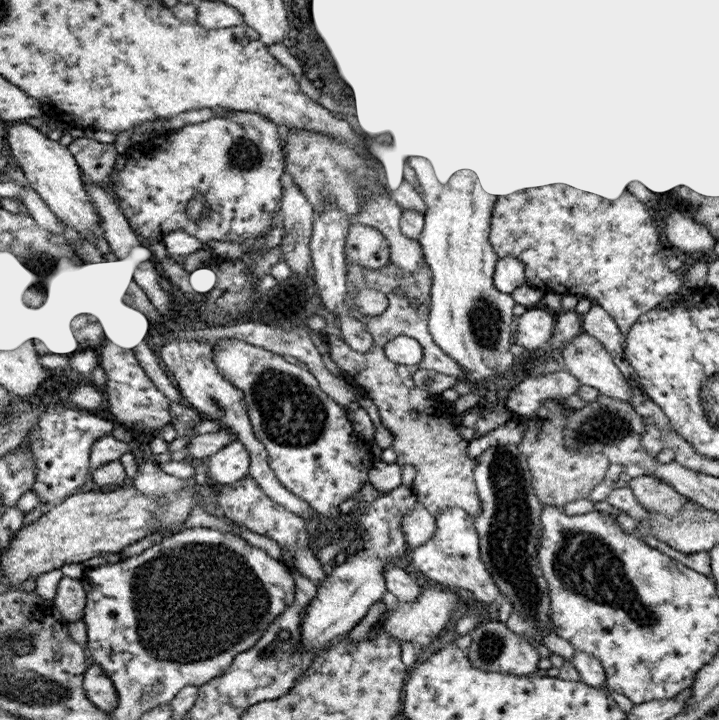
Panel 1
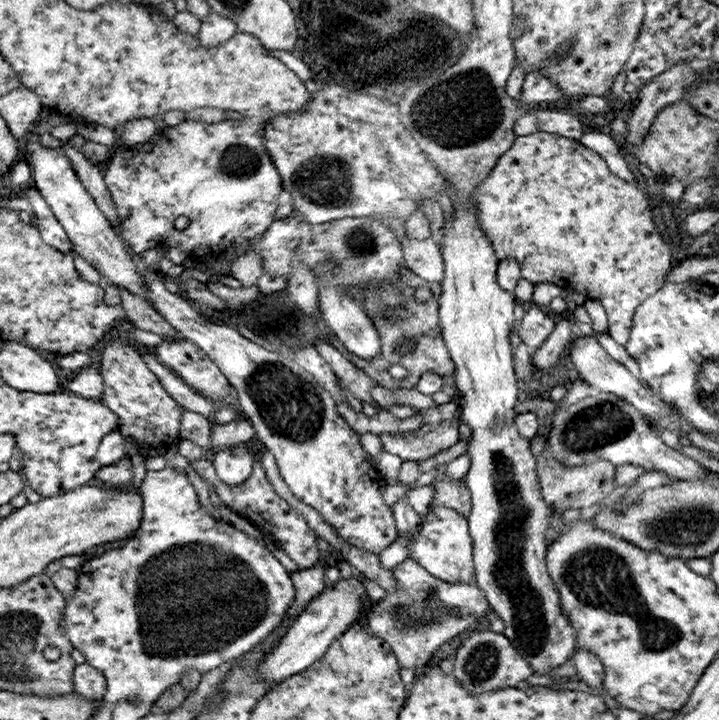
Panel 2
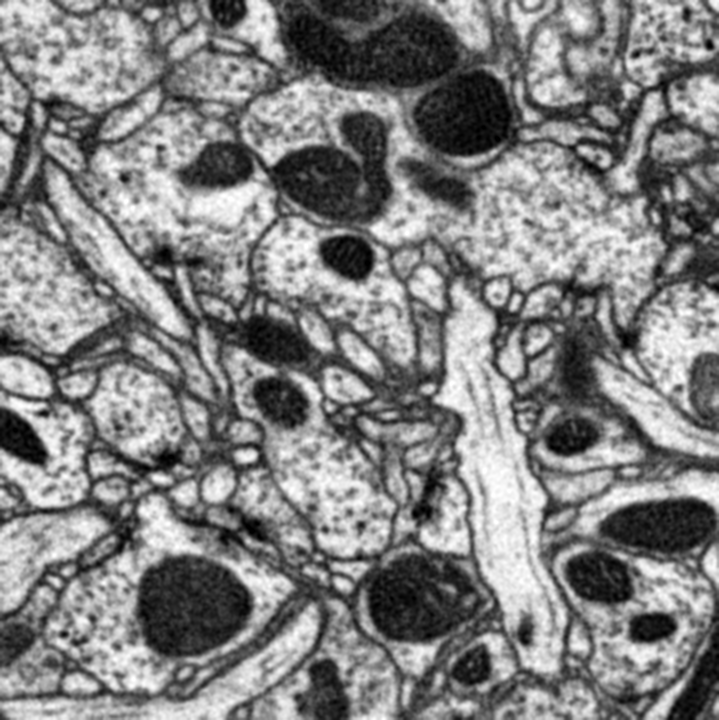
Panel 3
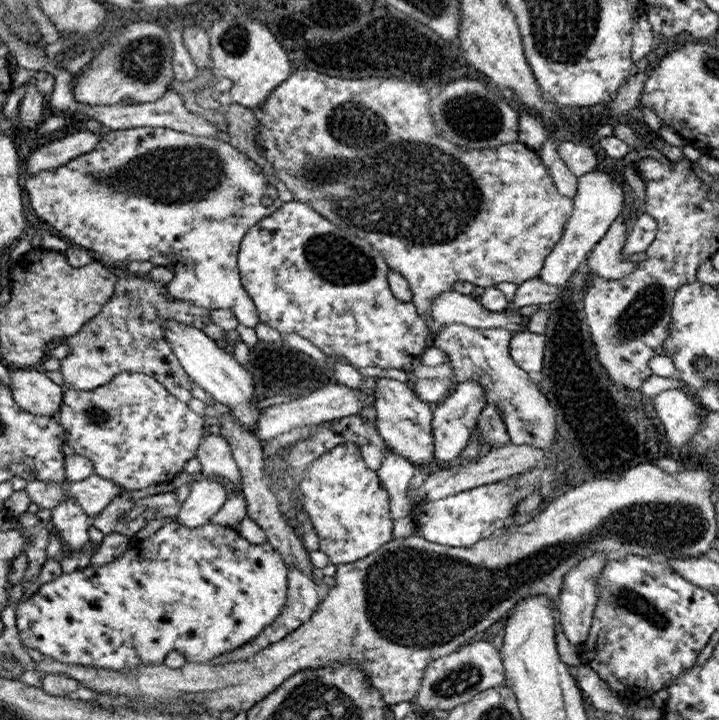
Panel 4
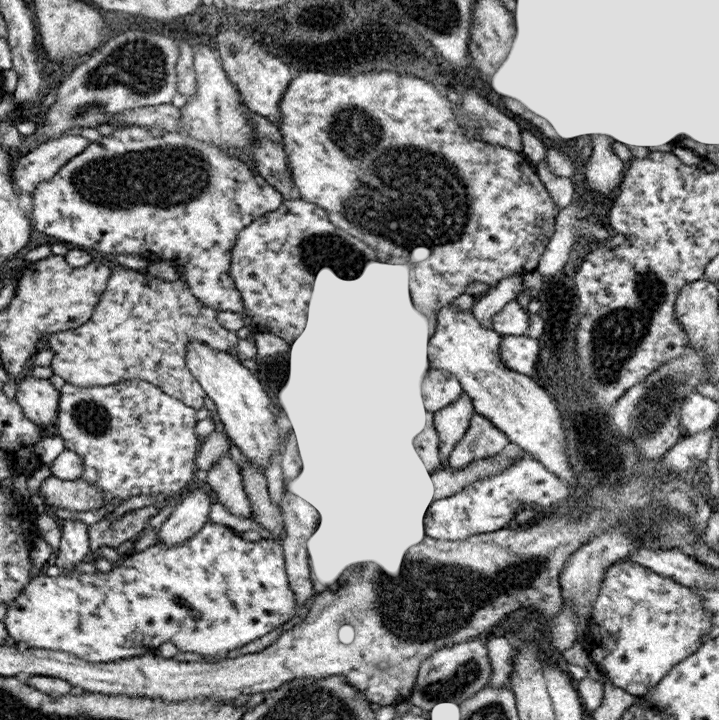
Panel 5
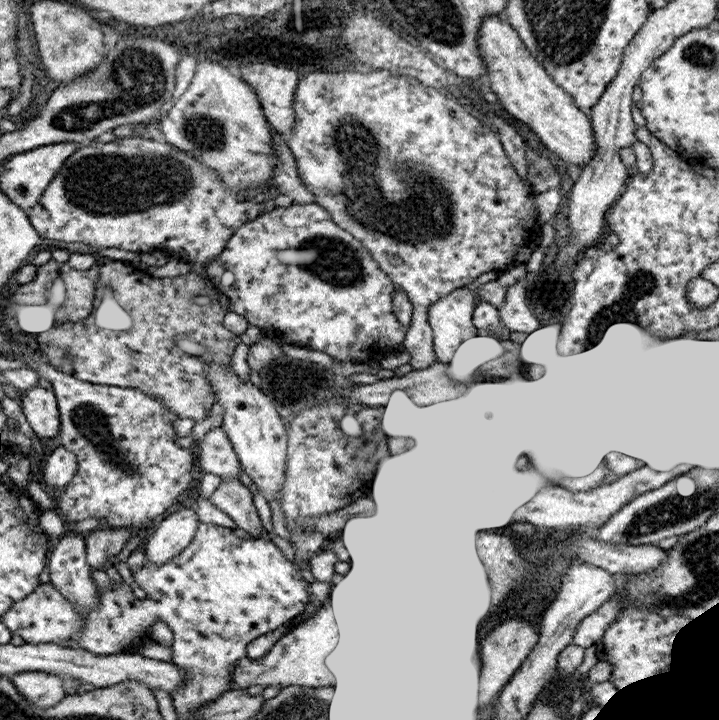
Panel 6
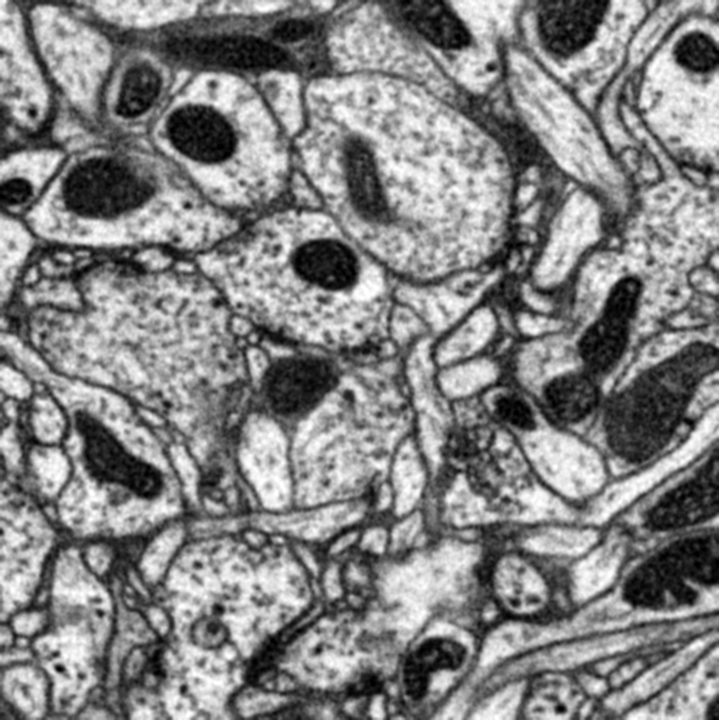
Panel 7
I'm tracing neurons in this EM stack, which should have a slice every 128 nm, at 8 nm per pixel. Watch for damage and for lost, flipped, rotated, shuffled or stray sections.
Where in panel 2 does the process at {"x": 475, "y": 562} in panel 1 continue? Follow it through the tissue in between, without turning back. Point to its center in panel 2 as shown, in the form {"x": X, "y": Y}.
{"x": 444, "y": 550}

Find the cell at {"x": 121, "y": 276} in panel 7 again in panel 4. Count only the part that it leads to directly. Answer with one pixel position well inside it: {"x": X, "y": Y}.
{"x": 128, "y": 336}

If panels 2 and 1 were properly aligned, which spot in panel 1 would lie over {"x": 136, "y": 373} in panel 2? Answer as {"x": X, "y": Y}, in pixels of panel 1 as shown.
{"x": 131, "y": 377}

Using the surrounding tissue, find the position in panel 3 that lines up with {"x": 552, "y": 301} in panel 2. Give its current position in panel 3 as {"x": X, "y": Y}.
{"x": 551, "y": 308}

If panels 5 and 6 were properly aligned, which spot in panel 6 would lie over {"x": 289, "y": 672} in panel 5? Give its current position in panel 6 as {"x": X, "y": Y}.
{"x": 289, "y": 672}

